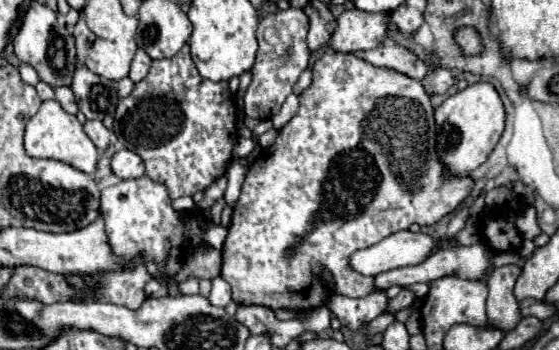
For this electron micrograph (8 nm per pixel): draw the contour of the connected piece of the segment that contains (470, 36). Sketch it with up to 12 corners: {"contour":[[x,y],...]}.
{"contour":[[459,29],[455,39],[465,55],[483,51],[477,31]]}

